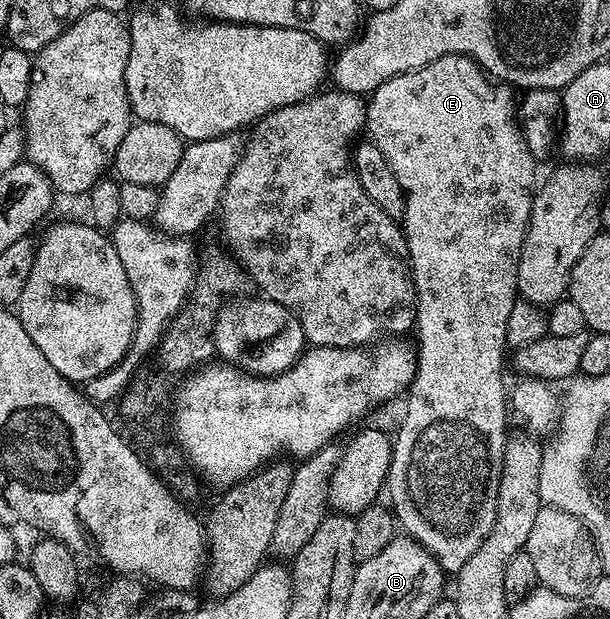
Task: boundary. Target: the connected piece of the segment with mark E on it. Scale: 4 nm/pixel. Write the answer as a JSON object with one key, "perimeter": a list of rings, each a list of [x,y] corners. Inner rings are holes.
{"perimeter":[[[443,56],[434,62],[430,62],[426,66],[422,66],[413,72],[406,74],[398,74],[394,78],[390,78],[386,82],[382,82],[382,86],[378,86],[378,90],[374,90],[366,100],[366,132],[369,132],[371,143],[378,146],[378,150],[382,150],[382,154],[386,158],[386,162],[390,162],[390,170],[394,170],[394,178],[398,178],[398,186],[402,186],[404,191],[404,218],[402,221],[402,231],[404,234],[404,245],[408,248],[407,261],[412,278],[412,284],[416,288],[416,323],[414,325],[414,333],[420,339],[420,348],[416,352],[416,376],[412,379],[412,383],[406,389],[406,397],[408,396],[408,405],[404,408],[404,417],[400,420],[400,429],[394,432],[394,443],[392,445],[392,465],[388,471],[388,478],[386,481],[386,496],[390,501],[390,507],[398,521],[399,527],[403,529],[407,535],[412,539],[417,540],[429,554],[435,558],[440,567],[444,569],[445,573],[458,574],[462,570],[462,566],[466,566],[466,562],[470,562],[470,556],[478,550],[478,546],[482,546],[482,542],[486,542],[486,538],[494,530],[496,525],[496,511],[498,510],[498,490],[500,489],[500,479],[502,478],[502,470],[504,469],[504,445],[508,443],[510,436],[508,432],[508,418],[510,419],[510,404],[506,399],[506,388],[504,392],[504,352],[508,348],[506,342],[506,322],[510,318],[510,310],[514,310],[518,299],[516,291],[516,275],[518,274],[518,258],[522,254],[522,242],[526,238],[526,230],[530,222],[530,210],[532,209],[532,198],[534,189],[537,187],[538,179],[536,180],[536,168],[538,162],[530,154],[530,150],[526,146],[524,136],[520,132],[520,125],[517,117],[514,115],[514,96],[507,87],[501,86],[499,83],[493,82],[482,69],[477,66],[473,60],[468,56]]]}

